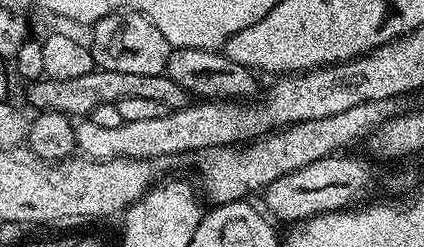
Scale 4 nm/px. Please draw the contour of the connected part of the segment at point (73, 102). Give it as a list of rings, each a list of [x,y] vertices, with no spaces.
[[[96,68],[89,75],[81,75],[77,79],[51,79],[42,77],[30,82],[27,86],[27,97],[39,111],[65,113],[72,119],[86,118],[97,107],[114,105],[121,99],[149,99],[161,103],[164,110],[183,109],[189,103],[189,94],[181,83],[167,76],[166,72],[142,73],[136,71],[113,71],[112,69]]]

